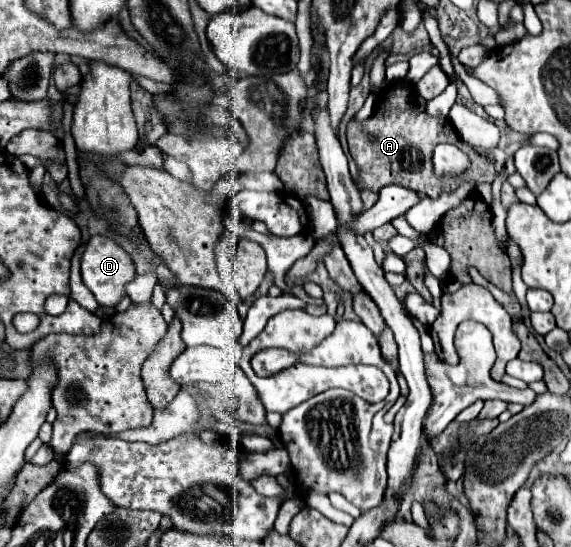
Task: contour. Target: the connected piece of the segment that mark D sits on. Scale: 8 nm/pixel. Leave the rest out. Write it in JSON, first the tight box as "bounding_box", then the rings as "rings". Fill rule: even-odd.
{"bounding_box":[82,235,136,307],"rings":[[[94,235],[88,239],[84,255],[82,255],[82,281],[94,293],[96,301],[102,307],[114,307],[126,297],[126,283],[136,279],[136,265],[132,257],[110,237]]]}

